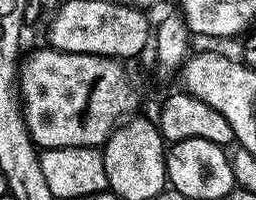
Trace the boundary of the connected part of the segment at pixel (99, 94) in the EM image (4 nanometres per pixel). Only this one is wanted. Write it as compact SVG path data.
M48 46L37 48L27 56L19 64L19 91L25 110L25 124L38 149L100 149L119 121L132 117L137 103L138 108L142 103L137 84L125 69L124 59L71 54Z

